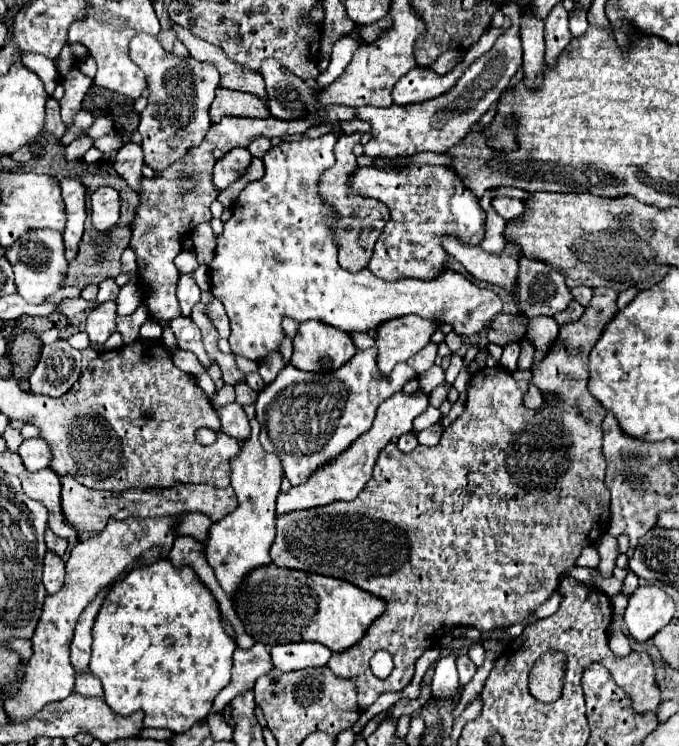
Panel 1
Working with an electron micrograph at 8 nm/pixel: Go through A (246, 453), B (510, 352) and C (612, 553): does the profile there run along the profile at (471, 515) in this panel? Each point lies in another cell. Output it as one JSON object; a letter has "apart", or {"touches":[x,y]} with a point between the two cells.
{"A":{"touches":[273,540]},"B":{"touches":[505,368]},"C":{"touches":[601,538]}}

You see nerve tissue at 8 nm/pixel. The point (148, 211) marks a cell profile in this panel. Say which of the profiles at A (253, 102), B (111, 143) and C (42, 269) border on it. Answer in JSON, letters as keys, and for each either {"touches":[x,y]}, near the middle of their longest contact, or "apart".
{"A":{"touches":[241,116]},"B":"apart","C":"apart"}

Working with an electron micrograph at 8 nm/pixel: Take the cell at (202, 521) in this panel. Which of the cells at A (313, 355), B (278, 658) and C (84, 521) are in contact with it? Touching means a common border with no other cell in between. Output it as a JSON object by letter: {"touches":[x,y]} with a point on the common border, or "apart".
{"A":"apart","B":"apart","C":{"touches":[200,512]}}

